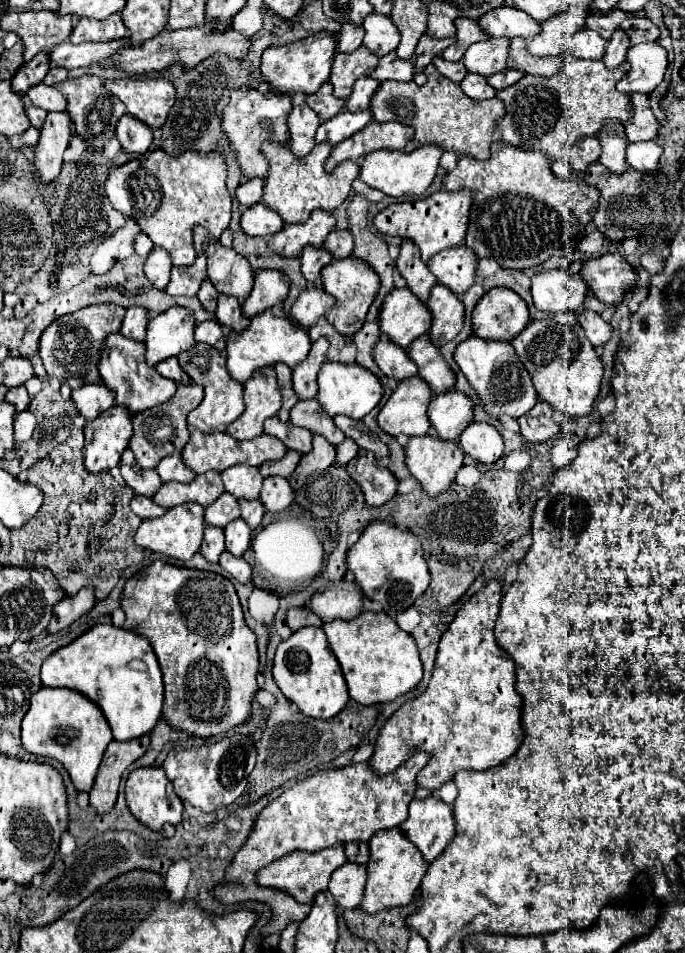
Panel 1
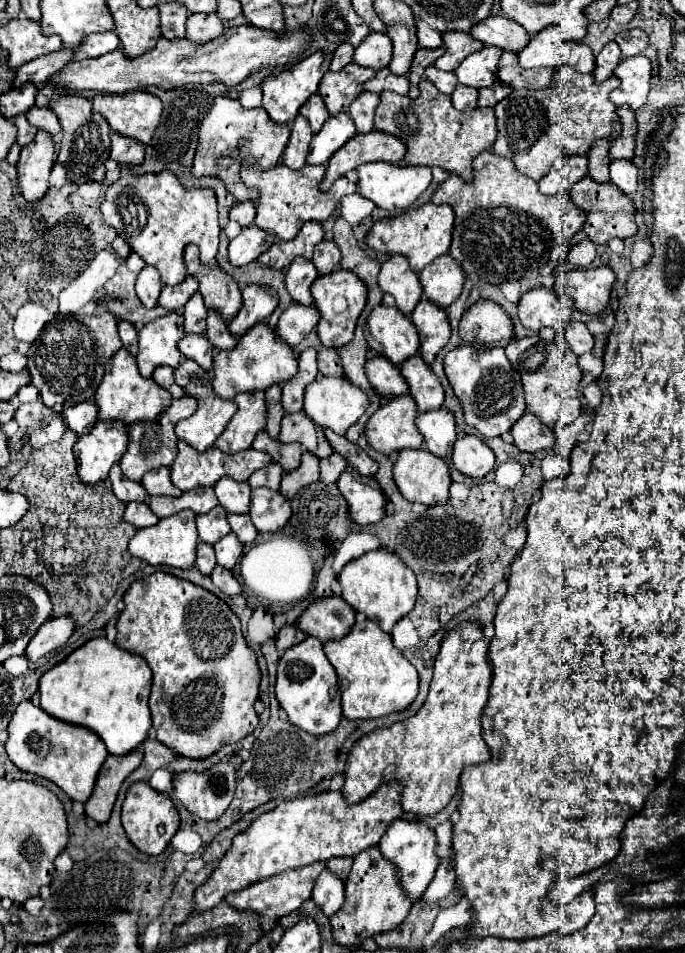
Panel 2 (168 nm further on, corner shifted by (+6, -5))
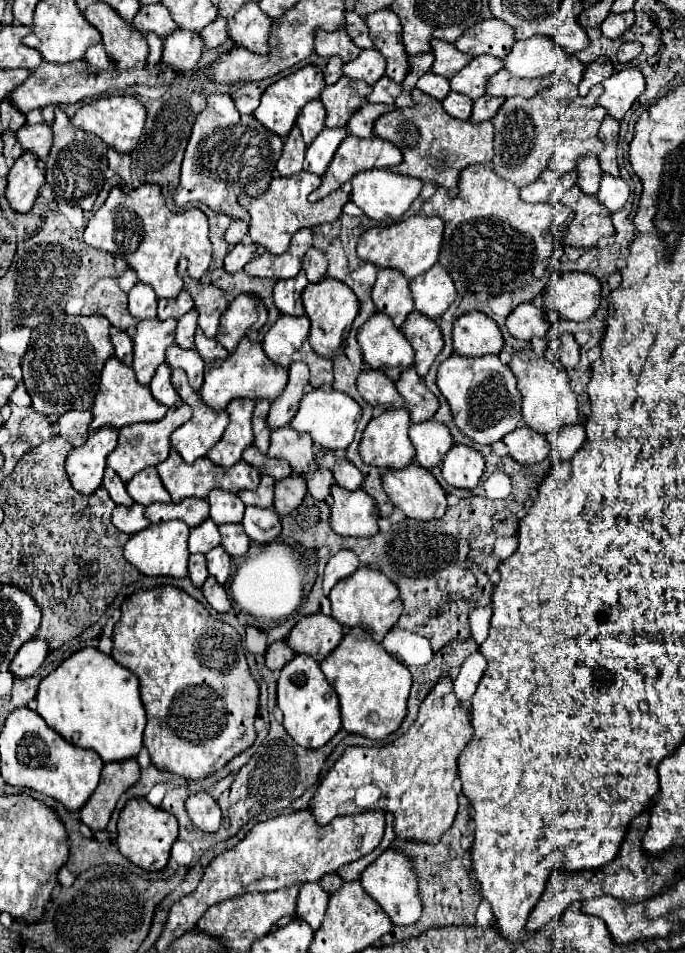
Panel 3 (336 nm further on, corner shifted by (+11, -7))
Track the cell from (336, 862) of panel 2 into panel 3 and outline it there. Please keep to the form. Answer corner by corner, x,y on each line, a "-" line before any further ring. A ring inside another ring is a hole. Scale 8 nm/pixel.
335,873
335,875
323,875
323,879
319,881
321,883
321,887
325,887
327,891
331,891
331,893
335,893
341,885
343,885
343,879

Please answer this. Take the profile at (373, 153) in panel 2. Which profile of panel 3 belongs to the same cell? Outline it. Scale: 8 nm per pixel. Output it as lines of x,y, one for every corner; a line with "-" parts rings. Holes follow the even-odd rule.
347,135
339,145
333,161
329,163
321,185
309,195
309,199
319,201
331,191
339,189
345,181
349,181
359,171
367,171
375,167
387,169
397,165
401,159
403,159
401,151
385,139
379,139
379,137
359,139
359,137

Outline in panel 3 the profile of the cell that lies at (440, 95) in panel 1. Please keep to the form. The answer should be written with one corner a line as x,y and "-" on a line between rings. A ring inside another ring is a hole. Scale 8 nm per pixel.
415,89
413,91
413,107
399,107
381,115
375,121
375,135
391,141
403,153
403,161
393,167
395,173
419,177
421,181
433,181
441,187
447,187
455,197
459,193
459,173
473,163
491,163
493,159
493,123
481,121
461,121
445,113
441,101
431,95

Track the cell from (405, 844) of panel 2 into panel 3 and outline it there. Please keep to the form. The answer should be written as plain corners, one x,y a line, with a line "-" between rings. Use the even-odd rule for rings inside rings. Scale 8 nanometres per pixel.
385,849
361,875
363,889
383,907
391,917
393,925
411,925
421,917
421,895
419,895
419,877
415,871
413,859
397,849

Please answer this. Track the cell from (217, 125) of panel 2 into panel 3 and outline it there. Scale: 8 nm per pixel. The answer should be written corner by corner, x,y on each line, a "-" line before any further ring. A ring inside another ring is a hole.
229,95
207,97
207,107
197,115
191,139
181,165
181,183
175,191
175,203
183,207
189,201
201,201
217,213
225,213
231,219
225,231
225,241
233,247
247,235
249,213
237,203
239,193
261,195
271,183
271,171
281,155
283,139
265,129
255,115
241,115

